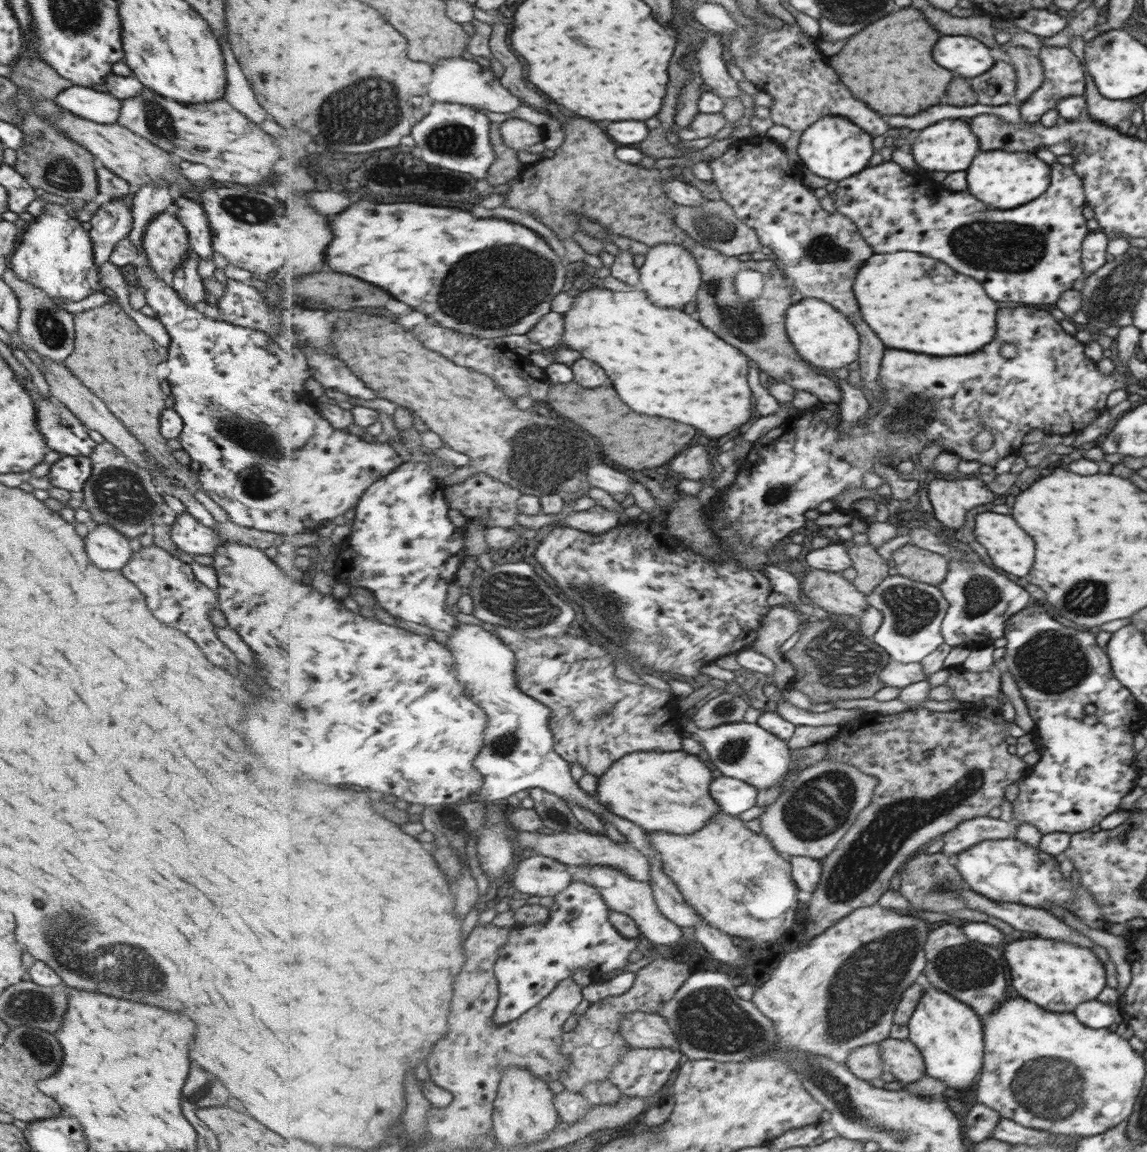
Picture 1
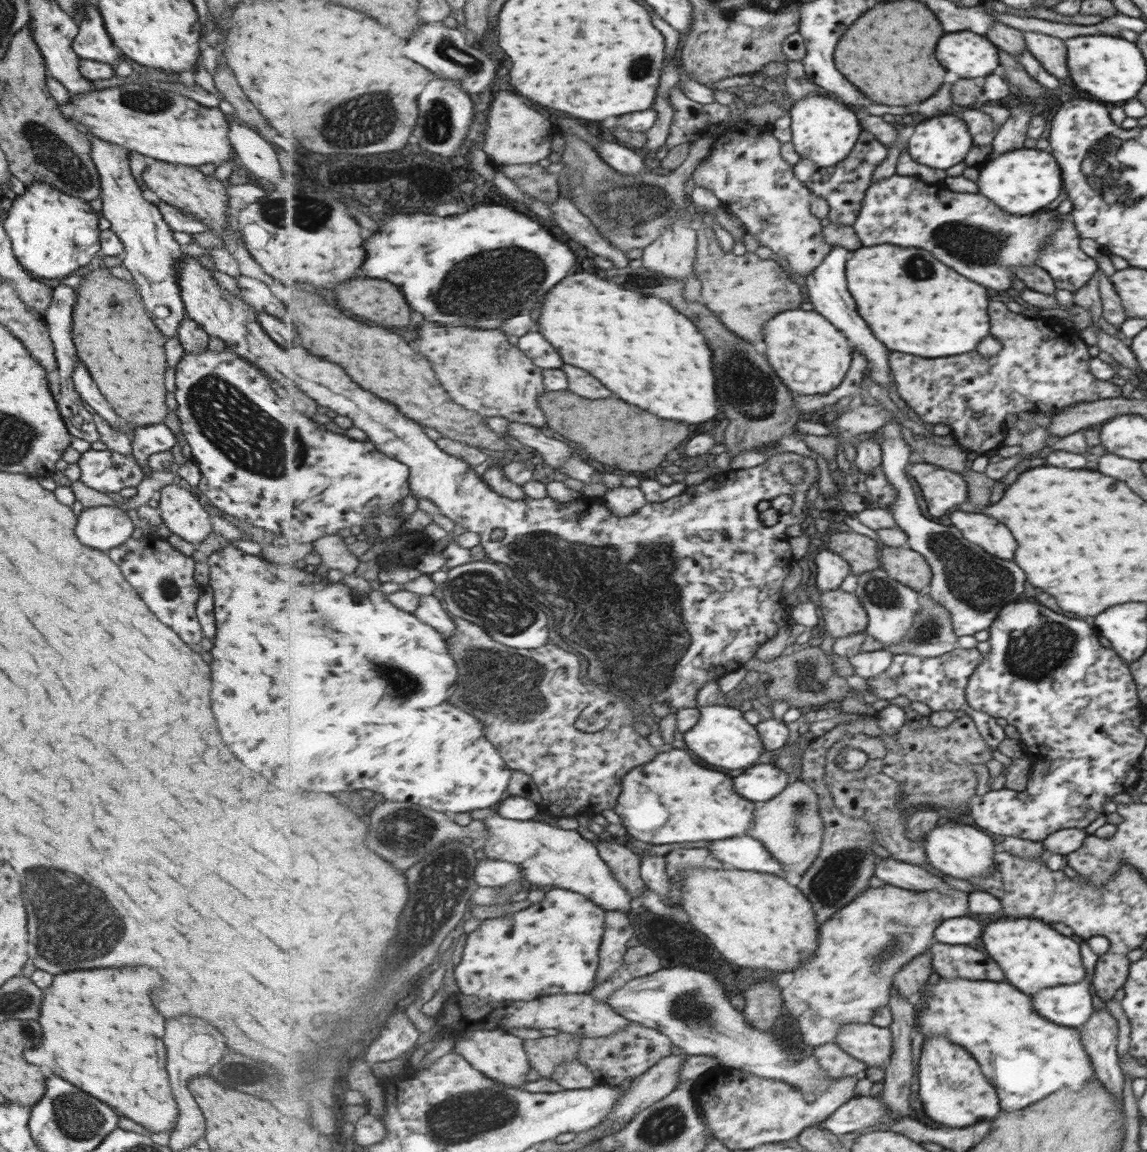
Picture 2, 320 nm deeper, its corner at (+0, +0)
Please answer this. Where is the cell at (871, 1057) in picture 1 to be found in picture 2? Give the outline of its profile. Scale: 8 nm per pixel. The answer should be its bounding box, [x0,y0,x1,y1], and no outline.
[810,1043,869,1080]

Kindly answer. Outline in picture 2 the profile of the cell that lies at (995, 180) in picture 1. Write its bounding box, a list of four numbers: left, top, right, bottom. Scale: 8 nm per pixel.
[977,148,1066,215]

